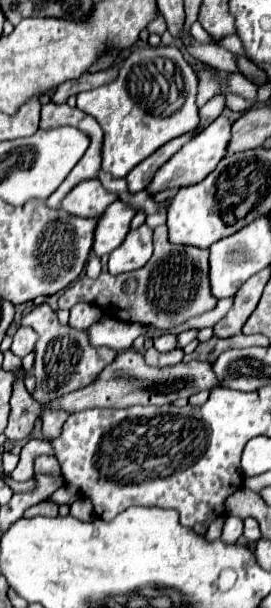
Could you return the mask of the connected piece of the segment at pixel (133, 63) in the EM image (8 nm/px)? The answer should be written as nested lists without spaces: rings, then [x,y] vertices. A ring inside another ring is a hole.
[[[135,49],[123,63],[123,67],[119,69],[119,75],[115,81],[99,87],[99,89],[91,89],[91,91],[83,91],[77,95],[77,107],[89,115],[93,115],[97,119],[97,123],[101,125],[105,139],[103,139],[103,171],[111,173],[115,179],[125,177],[135,165],[139,165],[143,159],[147,159],[155,149],[159,149],[161,145],[165,145],[167,141],[195,129],[199,125],[199,109],[195,105],[195,95],[197,95],[197,87],[199,87],[199,79],[197,73],[193,71],[193,67],[183,61],[177,63],[179,67],[183,67],[183,81],[185,81],[185,97],[159,97],[161,89],[157,79],[153,77],[153,73],[149,71],[147,63],[153,63],[153,59],[157,57],[159,49]]]

